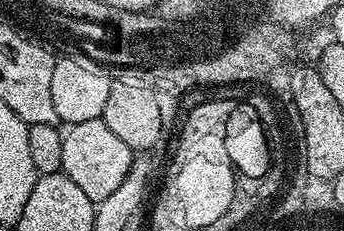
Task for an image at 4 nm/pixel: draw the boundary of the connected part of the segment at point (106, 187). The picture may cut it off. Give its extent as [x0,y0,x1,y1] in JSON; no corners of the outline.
[61,119,133,202]

